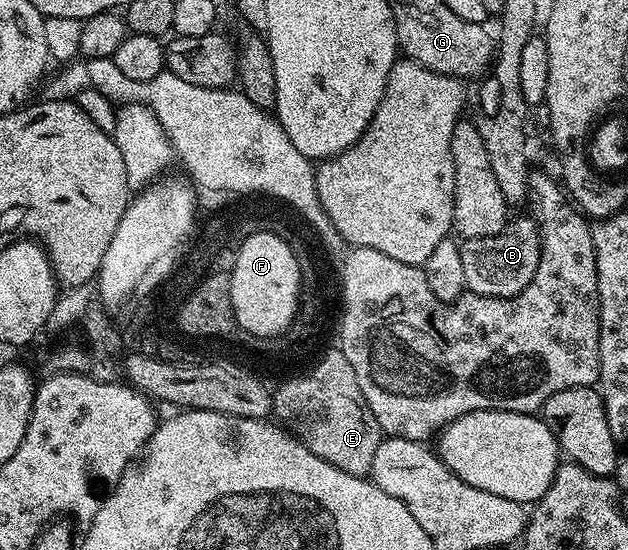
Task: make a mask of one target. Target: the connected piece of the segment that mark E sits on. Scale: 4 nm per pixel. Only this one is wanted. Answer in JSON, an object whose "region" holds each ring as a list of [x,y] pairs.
{"region":[[[332,349],[325,352],[312,371],[281,384],[277,389],[274,388],[273,415],[286,430],[305,445],[305,449],[309,449],[309,453],[321,457],[321,461],[329,461],[329,465],[350,475],[370,476],[377,445],[381,445],[385,436],[381,425],[377,425],[377,417],[373,417],[373,409],[369,409],[369,401],[365,401],[365,393],[361,393],[361,385],[357,385],[353,365],[345,361],[343,351]]]}

